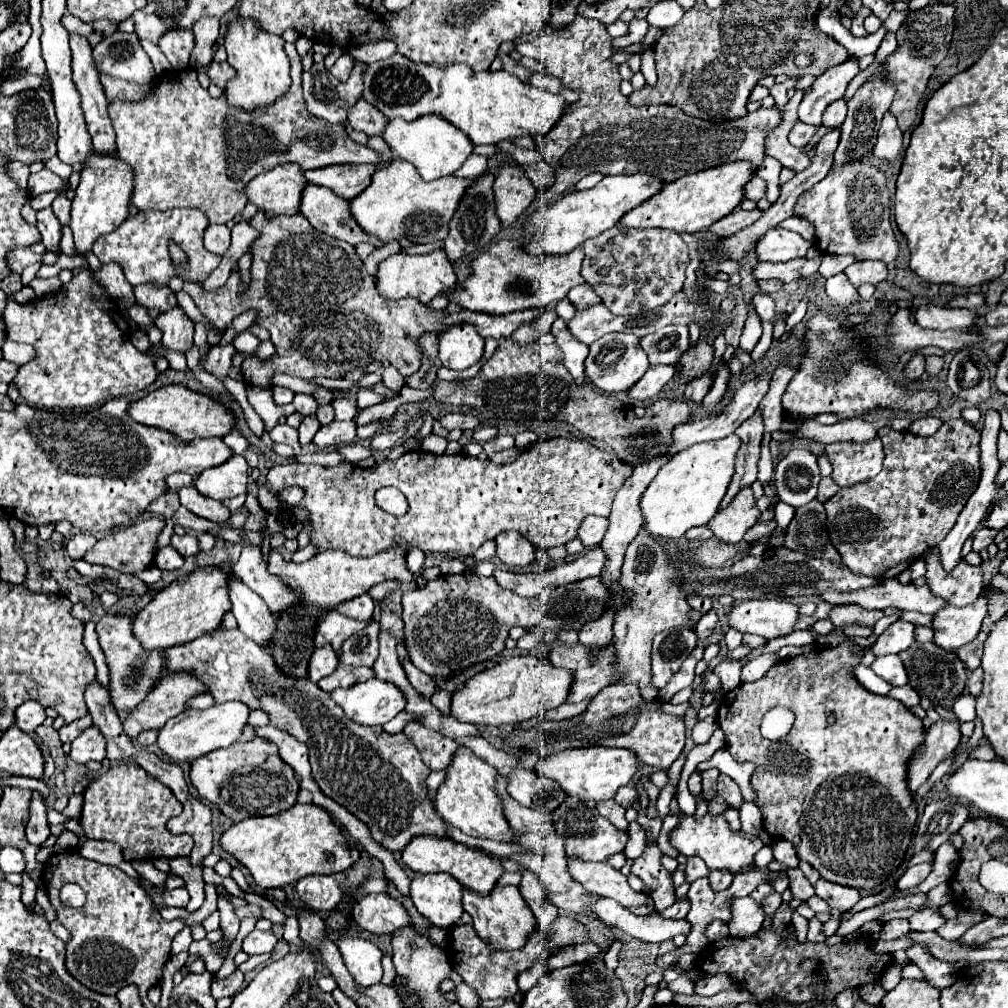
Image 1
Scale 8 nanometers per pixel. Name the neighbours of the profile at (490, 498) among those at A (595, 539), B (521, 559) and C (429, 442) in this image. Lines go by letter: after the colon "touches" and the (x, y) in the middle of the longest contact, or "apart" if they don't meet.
A: touches (586, 517)
B: touches (518, 533)
C: touches (430, 452)

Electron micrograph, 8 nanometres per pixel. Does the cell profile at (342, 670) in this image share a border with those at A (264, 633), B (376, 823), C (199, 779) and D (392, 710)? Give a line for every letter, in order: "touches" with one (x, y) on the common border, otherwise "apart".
A: apart
B: touches (322, 689)
C: apart
D: touches (351, 685)

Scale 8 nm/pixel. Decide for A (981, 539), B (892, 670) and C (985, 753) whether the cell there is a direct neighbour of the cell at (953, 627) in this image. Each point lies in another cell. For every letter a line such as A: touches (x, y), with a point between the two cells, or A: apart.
A: apart
B: apart
C: apart

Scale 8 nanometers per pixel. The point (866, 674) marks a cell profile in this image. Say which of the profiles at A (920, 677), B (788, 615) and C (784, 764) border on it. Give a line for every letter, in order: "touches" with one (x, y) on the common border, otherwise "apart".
A: apart
B: apart
C: touches (860, 684)

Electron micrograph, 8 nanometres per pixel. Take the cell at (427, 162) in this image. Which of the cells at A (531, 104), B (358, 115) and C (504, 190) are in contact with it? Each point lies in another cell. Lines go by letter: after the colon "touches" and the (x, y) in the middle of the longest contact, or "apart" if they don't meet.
A: touches (442, 117)
B: touches (385, 127)
C: apart

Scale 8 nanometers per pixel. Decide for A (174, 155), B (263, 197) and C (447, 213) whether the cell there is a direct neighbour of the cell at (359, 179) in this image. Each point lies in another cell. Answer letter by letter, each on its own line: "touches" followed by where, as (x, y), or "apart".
A: touches (340, 164)
B: touches (305, 177)
C: touches (364, 189)

